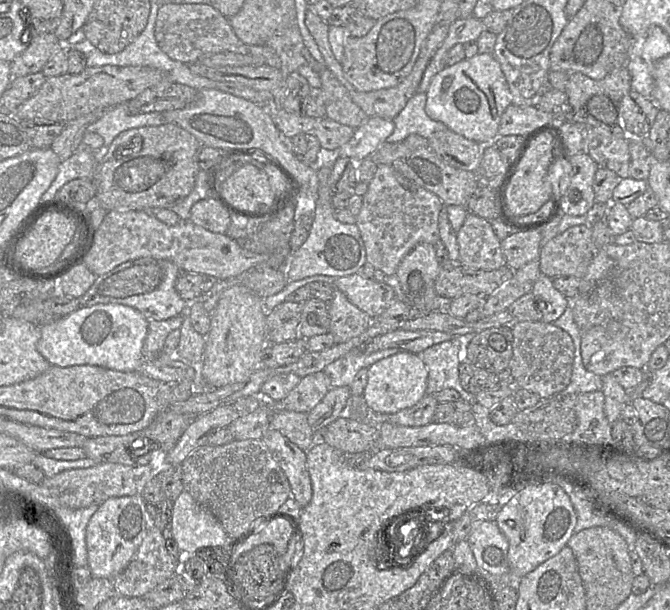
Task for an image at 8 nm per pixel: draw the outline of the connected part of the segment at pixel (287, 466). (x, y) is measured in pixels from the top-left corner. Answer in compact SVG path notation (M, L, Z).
M270 428L266 430L261 440L284 471L290 484L291 496L301 507L306 506L312 499L306 451L292 443L279 431Z

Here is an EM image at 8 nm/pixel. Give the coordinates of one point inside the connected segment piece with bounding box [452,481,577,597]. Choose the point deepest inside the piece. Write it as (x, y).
(538, 521)

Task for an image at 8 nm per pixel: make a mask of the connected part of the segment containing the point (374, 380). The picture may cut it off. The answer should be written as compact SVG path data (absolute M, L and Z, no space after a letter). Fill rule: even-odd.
M400 351L368 367L368 380L363 392L366 405L377 413L394 414L414 406L426 395L428 370L414 353Z

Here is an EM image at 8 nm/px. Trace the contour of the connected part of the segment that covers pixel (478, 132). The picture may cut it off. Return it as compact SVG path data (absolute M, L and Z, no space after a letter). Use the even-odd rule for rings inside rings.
M477 53L445 66L432 78L425 93L428 117L481 146L494 144L502 114L512 103L508 83L493 53Z

